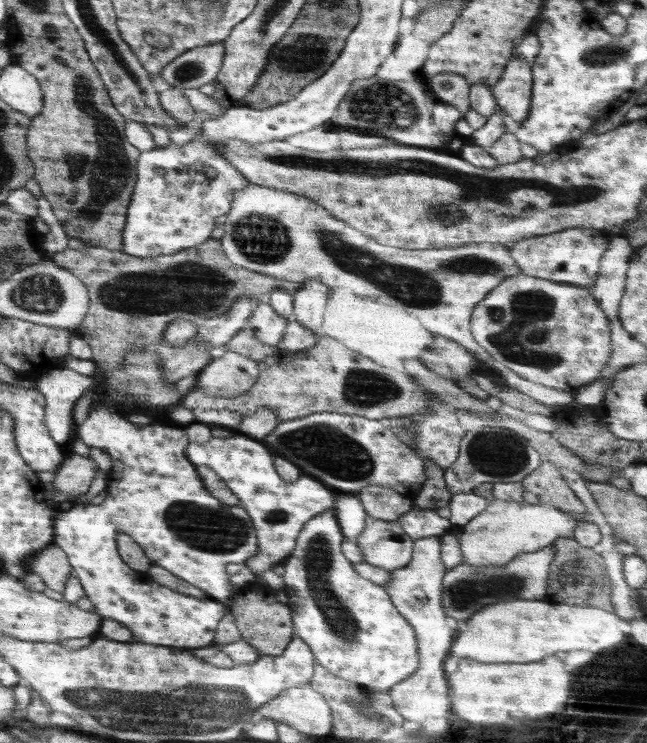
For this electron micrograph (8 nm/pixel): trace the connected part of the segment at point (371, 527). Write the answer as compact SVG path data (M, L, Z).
M366 515L366 525L354 540L364 556L364 562L384 570L405 567L413 553L413 540L398 521L388 521Z

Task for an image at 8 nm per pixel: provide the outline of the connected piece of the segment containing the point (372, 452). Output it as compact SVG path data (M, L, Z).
M324 411L291 421L281 421L261 442L273 455L290 460L301 471L305 471L306 475L340 492L353 494L364 487L380 485L412 498L418 494L426 479L424 459L400 442L384 421Z

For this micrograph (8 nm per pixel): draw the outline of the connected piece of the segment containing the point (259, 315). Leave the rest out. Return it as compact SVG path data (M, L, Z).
M262 300L258 302L250 319L246 321L246 327L254 328L256 340L268 346L277 346L284 335L287 324L288 319L277 316L272 306Z

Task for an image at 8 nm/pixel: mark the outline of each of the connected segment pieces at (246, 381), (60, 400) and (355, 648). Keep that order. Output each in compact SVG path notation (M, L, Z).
M226 351L220 358L211 359L211 361L197 374L197 383L200 390L206 390L206 394L214 398L236 398L246 394L249 388L257 381L259 376L258 363L255 360L246 358L242 354Z
M56 369L37 380L37 389L45 397L45 424L50 436L59 444L68 444L75 435L74 406L91 386L91 377L75 370Z
M326 510L302 527L294 551L284 560L284 594L292 612L294 634L311 649L315 661L332 675L374 690L388 690L418 669L419 657L414 629L396 610L382 585L362 578L342 552L344 535L337 517Z

